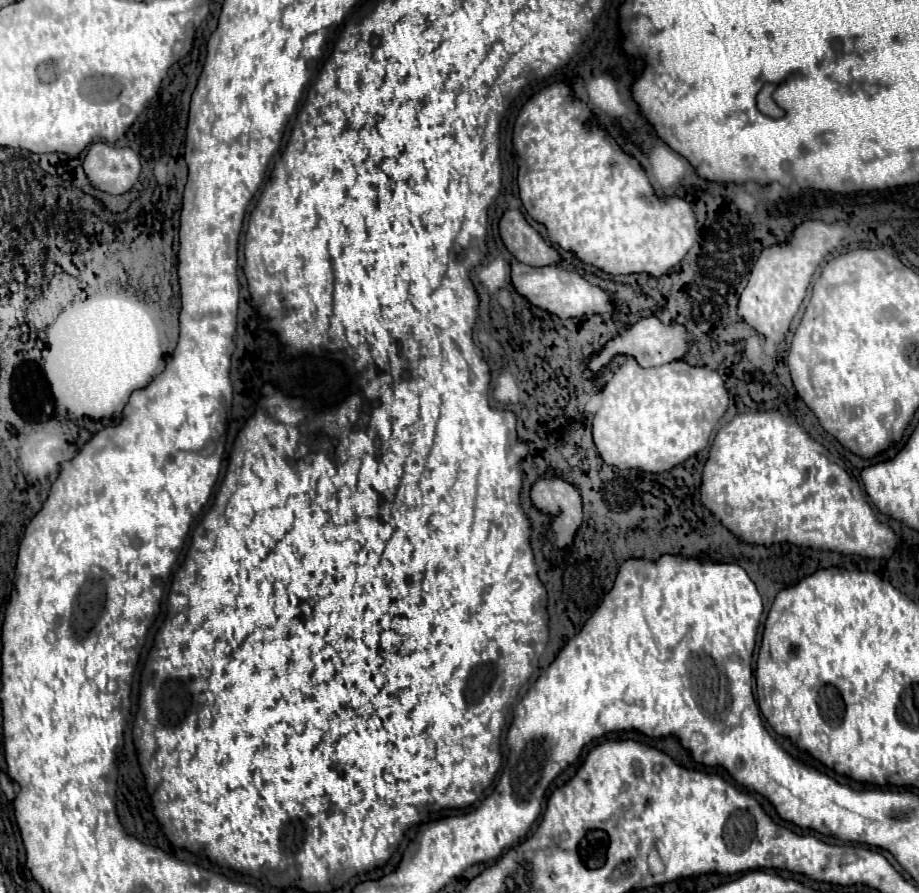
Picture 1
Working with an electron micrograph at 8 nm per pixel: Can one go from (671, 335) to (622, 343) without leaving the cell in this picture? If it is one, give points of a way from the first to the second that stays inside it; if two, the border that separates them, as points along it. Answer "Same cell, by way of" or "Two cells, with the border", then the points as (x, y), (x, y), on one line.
Same cell, by way of (647, 339)

